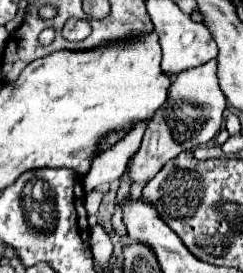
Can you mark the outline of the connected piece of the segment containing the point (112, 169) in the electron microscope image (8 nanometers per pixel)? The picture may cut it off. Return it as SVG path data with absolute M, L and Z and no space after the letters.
M140 122L117 144L98 155L91 164L89 173L83 178L83 186L92 191L102 183L119 180L127 164L142 141L148 122Z

